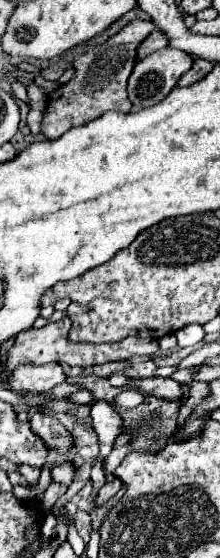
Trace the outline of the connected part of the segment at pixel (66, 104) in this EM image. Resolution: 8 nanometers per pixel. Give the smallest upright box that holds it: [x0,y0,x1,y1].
[42,19,154,139]

